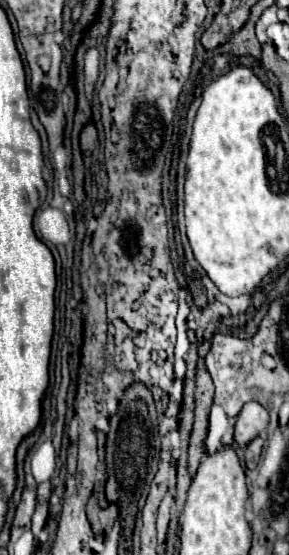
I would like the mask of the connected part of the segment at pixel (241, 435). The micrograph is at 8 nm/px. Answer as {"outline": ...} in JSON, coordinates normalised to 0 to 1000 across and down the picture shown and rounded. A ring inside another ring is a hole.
{"outline":[[[851,726],[824,751],[817,751],[817,766],[810,766],[810,795],[830,802],[830,809],[851,809],[851,802],[907,784],[927,769],[927,741],[900,730],[900,726]]]}

